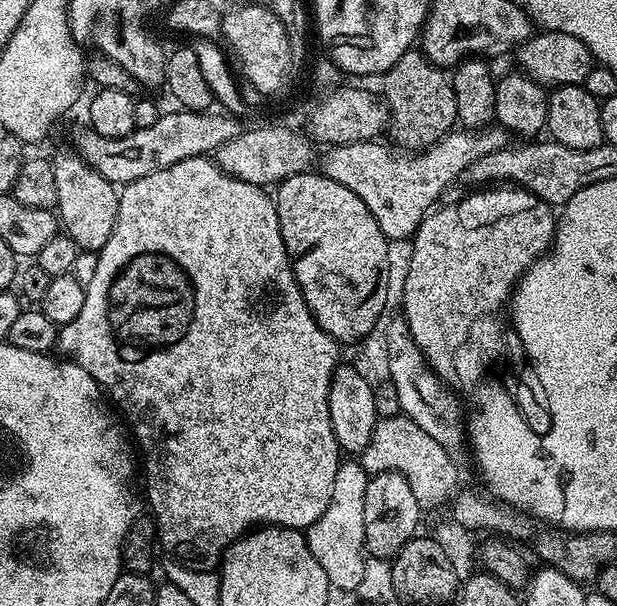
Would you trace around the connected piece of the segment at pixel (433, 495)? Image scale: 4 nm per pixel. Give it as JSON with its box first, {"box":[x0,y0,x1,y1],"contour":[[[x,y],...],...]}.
{"box":[360,415,459,512],"contour":[[[394,415],[380,417],[375,424],[373,438],[363,453],[360,453],[360,464],[371,476],[383,472],[400,473],[412,487],[413,498],[417,499],[422,511],[427,512],[442,505],[444,507],[459,488],[457,486],[459,472],[454,457],[451,457],[443,446],[438,445],[408,416]]]}

